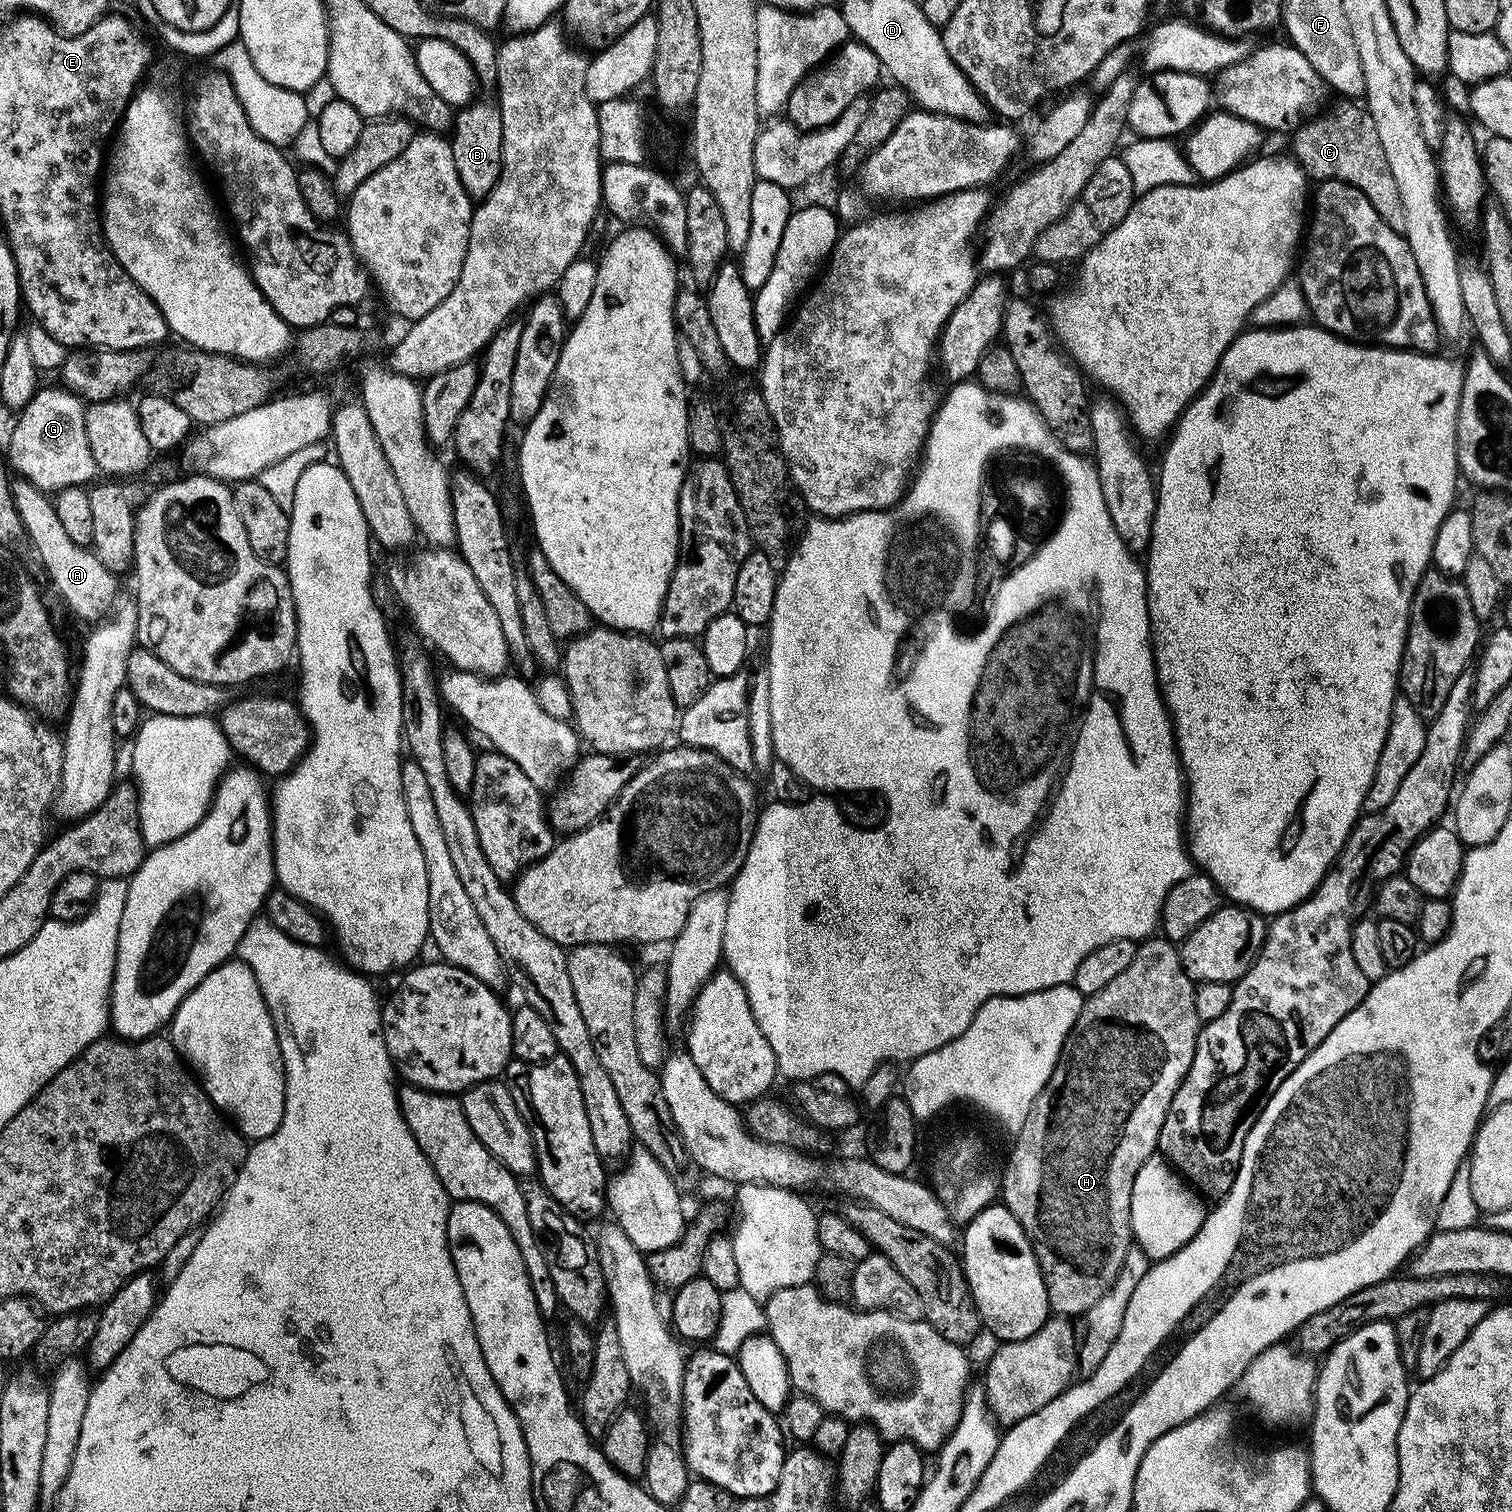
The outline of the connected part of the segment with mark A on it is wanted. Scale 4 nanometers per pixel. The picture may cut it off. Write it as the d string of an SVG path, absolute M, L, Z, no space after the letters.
M17 479L12 487L12 504L24 523L24 536L32 543L52 588L64 599L64 604L80 620L100 622L109 615L117 603L117 577L106 566L102 566L95 557L91 547L74 542L65 533L65 529L58 522L53 501L40 489L35 488L29 480Z

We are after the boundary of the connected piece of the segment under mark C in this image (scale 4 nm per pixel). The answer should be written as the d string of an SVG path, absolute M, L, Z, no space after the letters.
M1340 102L1333 112L1328 112L1325 116L1320 116L1317 120L1309 119L1296 128L1291 137L1291 155L1297 164L1304 169L1305 177L1313 181L1321 180L1341 180L1366 194L1370 198L1370 206L1382 214L1382 218L1390 227L1399 233L1403 233L1406 226L1406 210L1402 207L1402 194L1398 194L1398 182L1394 182L1394 174L1390 174L1390 162L1386 162L1386 150L1382 150L1382 142L1378 138L1378 131L1374 126L1374 119L1363 107L1360 108L1356 102Z

